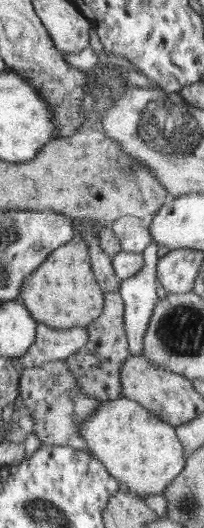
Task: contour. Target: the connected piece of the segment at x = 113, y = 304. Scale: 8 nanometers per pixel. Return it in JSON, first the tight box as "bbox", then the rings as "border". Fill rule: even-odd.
{"bbox":[66,287,130,401],"border":[[[121,287],[118,291],[104,293],[104,311],[88,327],[88,343],[72,357],[66,357],[66,363],[80,382],[80,388],[88,396],[97,400],[114,401],[124,397],[121,367],[130,357],[128,336],[125,328],[125,301],[122,299]]]}

